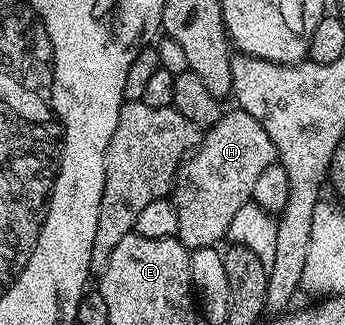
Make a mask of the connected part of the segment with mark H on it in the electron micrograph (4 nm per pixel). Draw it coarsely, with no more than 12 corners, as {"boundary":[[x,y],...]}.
{"boundary":[[227,109],[174,176],[178,241],[217,247],[275,162]]}

